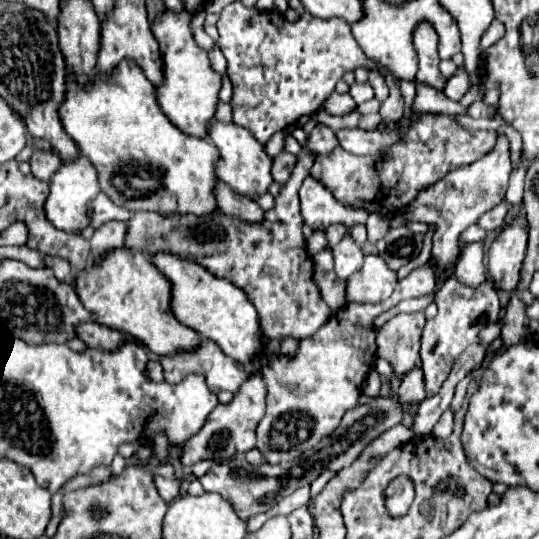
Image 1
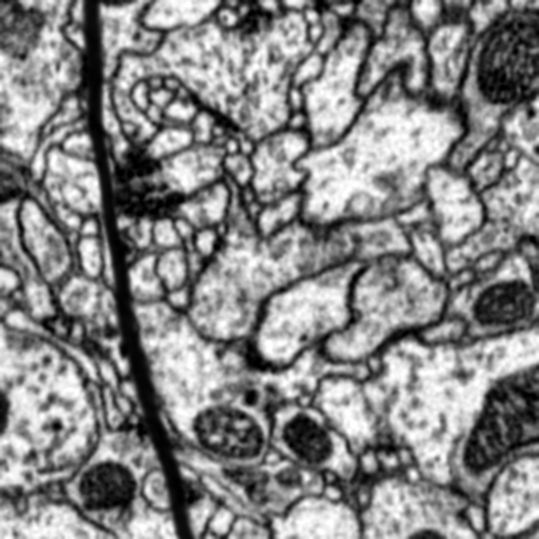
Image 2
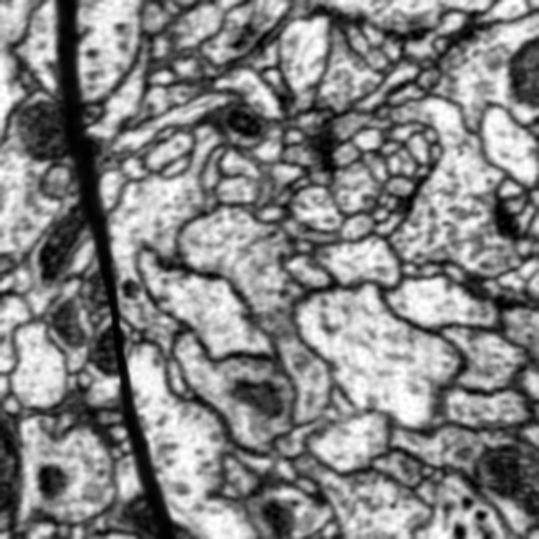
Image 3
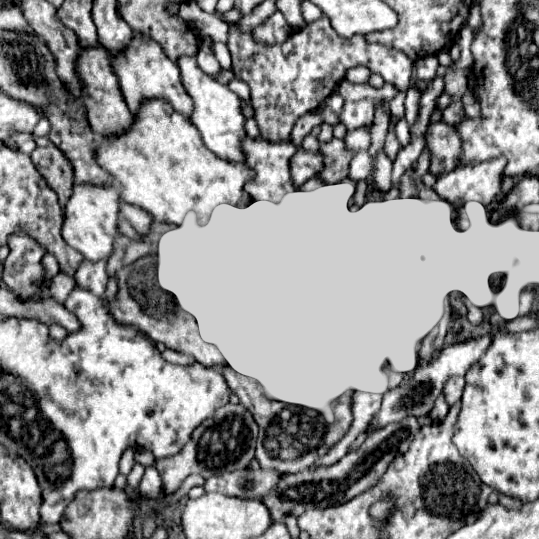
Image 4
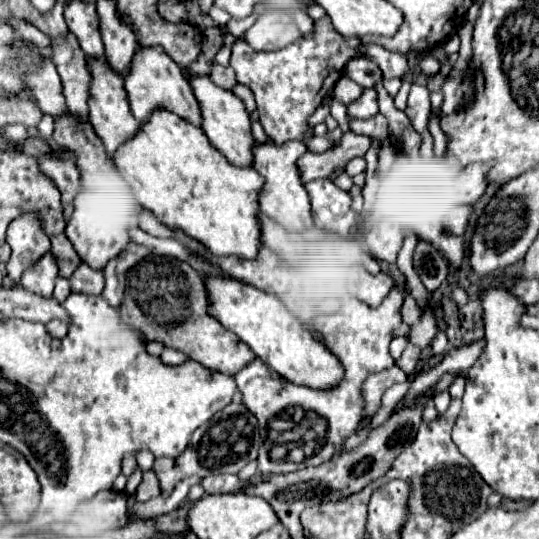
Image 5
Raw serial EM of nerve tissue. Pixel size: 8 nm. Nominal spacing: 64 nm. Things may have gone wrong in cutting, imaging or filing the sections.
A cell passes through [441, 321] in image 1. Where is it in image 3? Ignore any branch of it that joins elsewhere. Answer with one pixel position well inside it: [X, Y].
[157, 99]

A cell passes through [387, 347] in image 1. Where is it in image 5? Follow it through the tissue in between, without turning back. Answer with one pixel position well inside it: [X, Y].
[411, 313]

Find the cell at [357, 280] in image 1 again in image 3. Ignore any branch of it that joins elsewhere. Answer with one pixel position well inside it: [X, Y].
[232, 163]

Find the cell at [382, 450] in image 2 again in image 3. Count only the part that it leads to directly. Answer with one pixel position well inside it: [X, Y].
[116, 433]

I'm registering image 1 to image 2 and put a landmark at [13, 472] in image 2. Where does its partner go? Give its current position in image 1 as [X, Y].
[538, 474]

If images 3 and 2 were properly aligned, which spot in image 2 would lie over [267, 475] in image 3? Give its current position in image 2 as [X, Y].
[461, 299]

